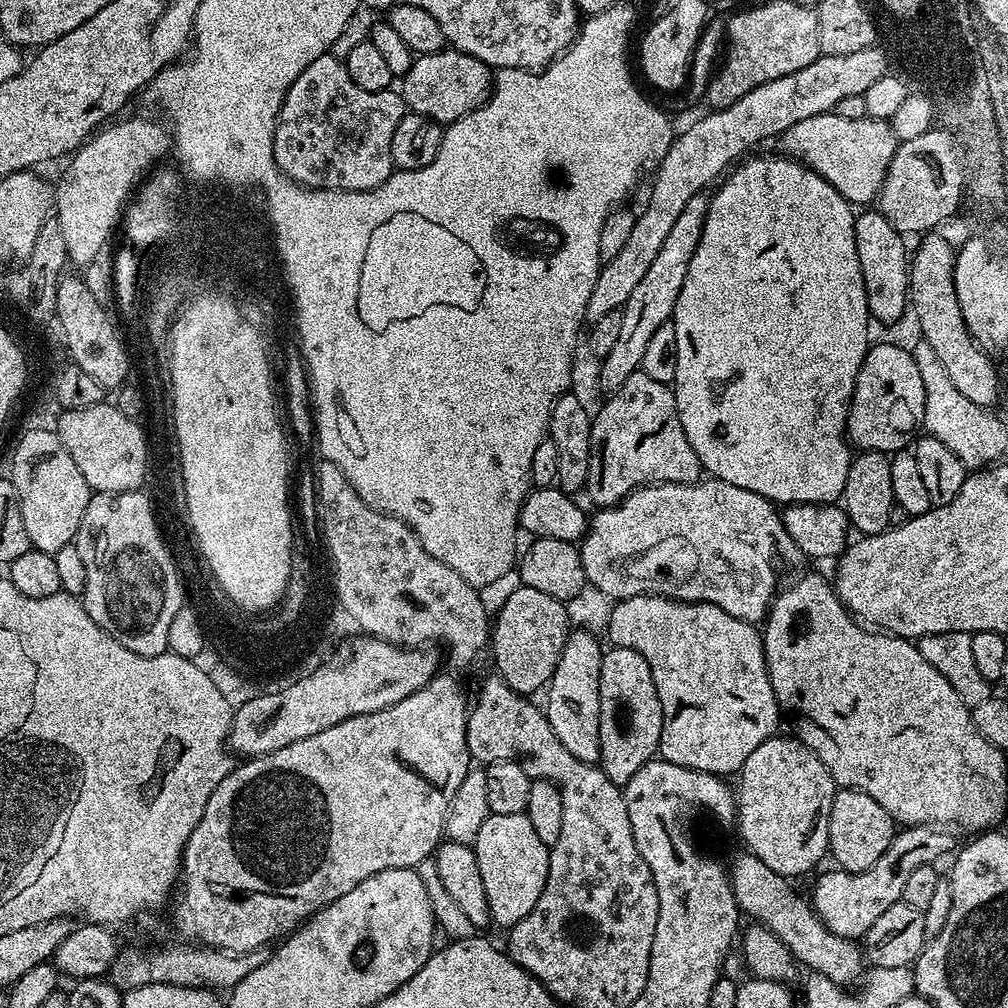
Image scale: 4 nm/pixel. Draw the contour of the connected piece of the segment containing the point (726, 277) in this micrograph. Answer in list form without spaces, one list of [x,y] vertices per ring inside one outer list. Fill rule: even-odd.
[[[783,154],[775,155],[753,155],[748,158],[753,160],[745,159],[737,163],[723,177],[722,183],[715,189],[717,192],[711,193],[702,238],[698,242],[698,250],[694,250],[694,258],[690,258],[690,270],[686,270],[686,282],[682,282],[682,290],[678,294],[678,302],[670,321],[674,326],[674,334],[680,336],[678,374],[674,385],[676,409],[682,422],[682,430],[694,454],[698,454],[701,469],[709,477],[730,482],[730,486],[738,486],[742,490],[750,490],[777,506],[831,504],[843,497],[846,474],[853,458],[853,453],[848,452],[850,444],[846,439],[848,413],[858,370],[870,347],[867,340],[869,314],[866,286],[862,282],[862,266],[858,262],[858,250],[854,242],[856,216],[853,205],[842,198],[842,194],[838,194],[838,190],[834,190],[834,186],[826,182],[826,178],[822,178],[799,160]]]

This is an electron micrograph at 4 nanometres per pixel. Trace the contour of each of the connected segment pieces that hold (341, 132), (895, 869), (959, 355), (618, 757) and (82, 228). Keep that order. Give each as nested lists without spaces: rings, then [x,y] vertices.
[[[329,54],[314,58],[290,86],[276,118],[276,133],[272,153],[276,165],[296,184],[305,188],[337,188],[343,192],[365,192],[382,186],[392,176],[394,165],[390,154],[390,141],[398,122],[406,111],[403,95],[399,91],[371,92],[357,86],[346,70],[339,55]]]
[[[936,824],[904,826],[897,831],[886,854],[882,854],[882,858],[878,858],[878,862],[874,862],[870,870],[835,870],[836,872],[822,873],[812,888],[812,896],[810,895],[810,903],[816,915],[834,934],[844,936],[847,940],[863,938],[870,926],[873,926],[890,906],[902,901],[906,878],[910,878],[910,874],[918,870],[918,866],[935,865],[939,856],[946,855],[948,851],[951,853],[957,847],[955,838],[948,836],[948,832],[947,827]]]
[[[933,230],[921,235],[920,245],[911,253],[908,269],[910,307],[918,314],[923,340],[938,354],[939,361],[945,366],[955,388],[963,397],[970,398],[972,402],[988,410],[1000,396],[1000,376],[996,373],[991,358],[984,353],[987,351],[974,339],[966,326],[954,286],[954,244],[952,248],[951,242],[946,237],[939,236],[940,234]]]
[[[609,647],[604,652],[600,667],[600,758],[599,767],[610,778],[610,782],[624,785],[647,760],[657,755],[662,734],[662,702],[658,702],[658,690],[650,674],[650,666],[638,650]]]
[[[132,116],[129,120],[119,120],[101,127],[95,135],[85,140],[75,152],[71,153],[67,161],[68,169],[61,174],[60,181],[55,181],[54,184],[54,219],[61,226],[68,251],[67,259],[72,264],[87,266],[99,257],[96,255],[107,246],[112,231],[114,233],[117,231],[130,197],[137,191],[141,181],[149,175],[150,169],[159,165],[159,160],[167,152],[169,155],[174,144],[171,131],[148,116]]]

